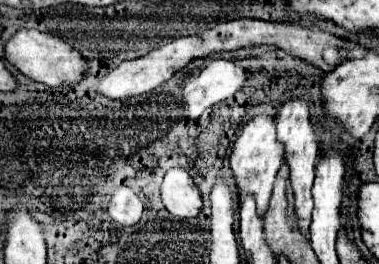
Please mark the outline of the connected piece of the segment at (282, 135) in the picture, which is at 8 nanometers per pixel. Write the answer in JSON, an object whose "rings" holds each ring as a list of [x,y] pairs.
{"rings":[[[299,98],[283,104],[275,124],[277,124],[277,140],[279,144],[283,144],[285,162],[289,164],[289,180],[295,194],[295,214],[299,220],[299,228],[309,238],[309,222],[311,222],[311,210],[313,210],[311,188],[313,188],[313,178],[315,178],[315,162],[319,156],[319,146],[315,142],[315,132],[309,120],[309,104],[301,102]]]}

